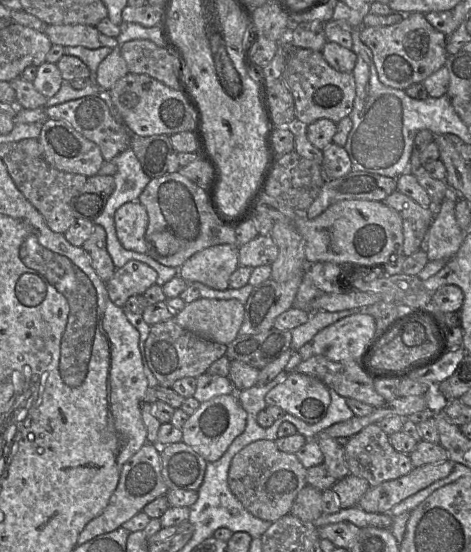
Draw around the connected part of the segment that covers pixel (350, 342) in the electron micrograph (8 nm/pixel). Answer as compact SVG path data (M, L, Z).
M370 314L347 316L315 335L311 341L314 355L333 362L356 362L363 369L375 331Z

